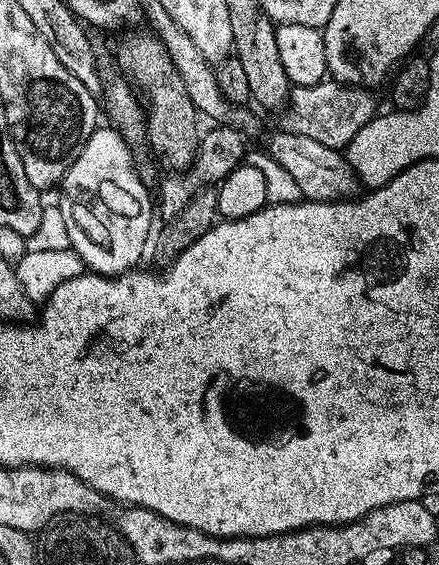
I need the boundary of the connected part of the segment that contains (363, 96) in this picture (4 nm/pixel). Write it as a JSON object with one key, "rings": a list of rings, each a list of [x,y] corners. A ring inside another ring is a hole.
{"rings":[[[333,81],[294,87],[284,111],[285,130],[312,137],[312,141],[320,141],[320,145],[349,148],[352,137],[356,137],[356,133],[360,133],[360,129],[364,129],[364,125],[368,125],[368,121],[374,118],[379,110],[374,94],[373,90],[365,87],[349,87],[347,83]]]}

